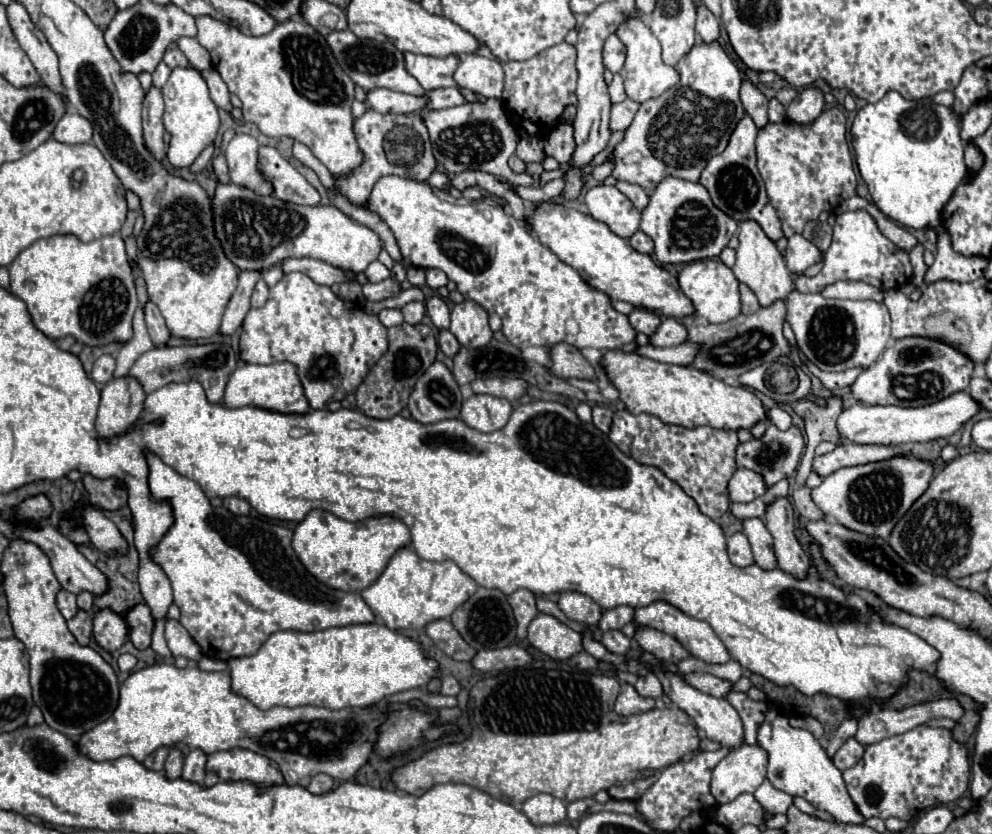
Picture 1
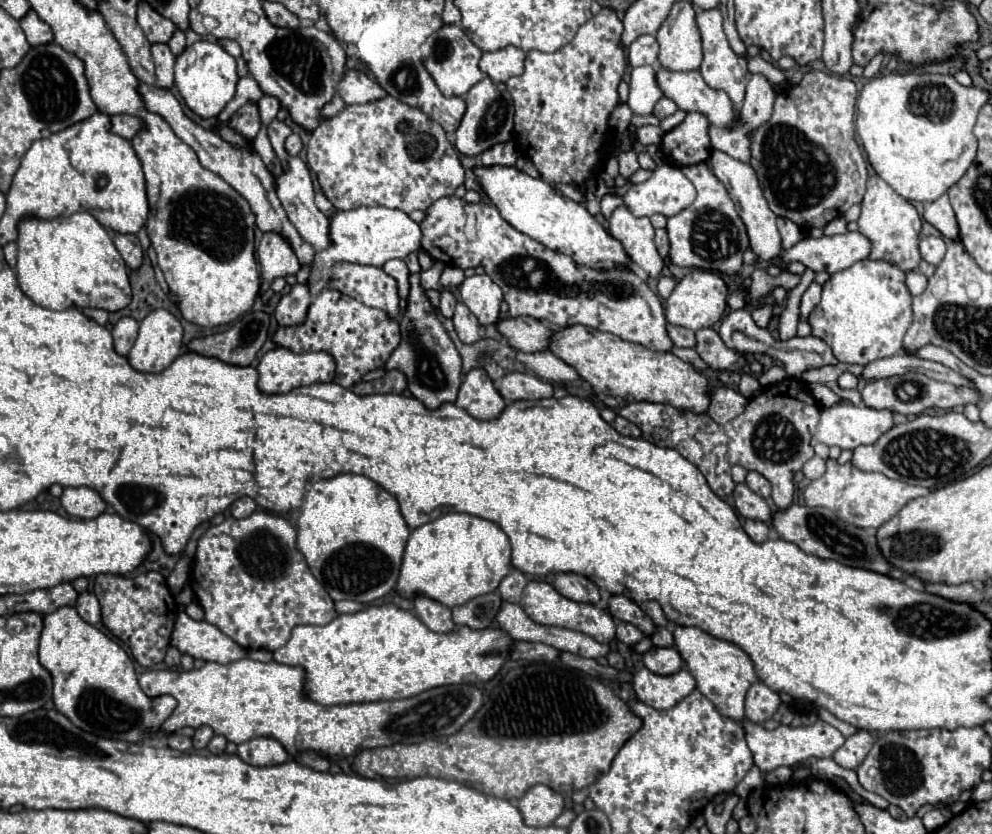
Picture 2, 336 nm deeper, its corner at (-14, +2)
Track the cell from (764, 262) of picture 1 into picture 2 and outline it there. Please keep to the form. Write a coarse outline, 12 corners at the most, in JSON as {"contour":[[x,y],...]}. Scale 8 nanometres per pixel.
{"contour":[[724,152],[708,164],[746,224],[752,252],[782,262],[782,238],[756,172]]}

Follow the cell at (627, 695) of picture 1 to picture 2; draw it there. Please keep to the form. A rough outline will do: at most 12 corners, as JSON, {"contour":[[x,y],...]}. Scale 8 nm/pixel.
{"contour":[[642,668],[632,678],[636,700],[668,710],[696,688],[688,670],[658,676]]}

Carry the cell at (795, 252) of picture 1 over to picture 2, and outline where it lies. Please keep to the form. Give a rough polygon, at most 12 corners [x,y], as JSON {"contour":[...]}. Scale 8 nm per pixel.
{"contour":[[860,232],[802,238],[784,262],[834,274],[868,258]]}

